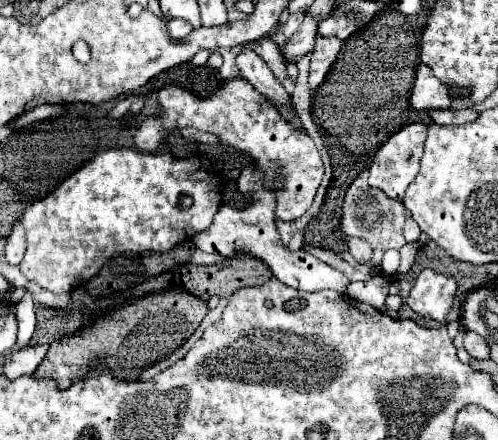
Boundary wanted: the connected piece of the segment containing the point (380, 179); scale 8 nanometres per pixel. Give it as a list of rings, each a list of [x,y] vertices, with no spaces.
[[[411,123],[399,129],[395,135],[391,135],[375,153],[371,165],[369,165],[369,185],[385,191],[393,199],[401,199],[407,191],[407,187],[413,183],[413,177],[419,173],[419,161],[423,157],[423,145],[427,137],[427,125],[425,123]]]

